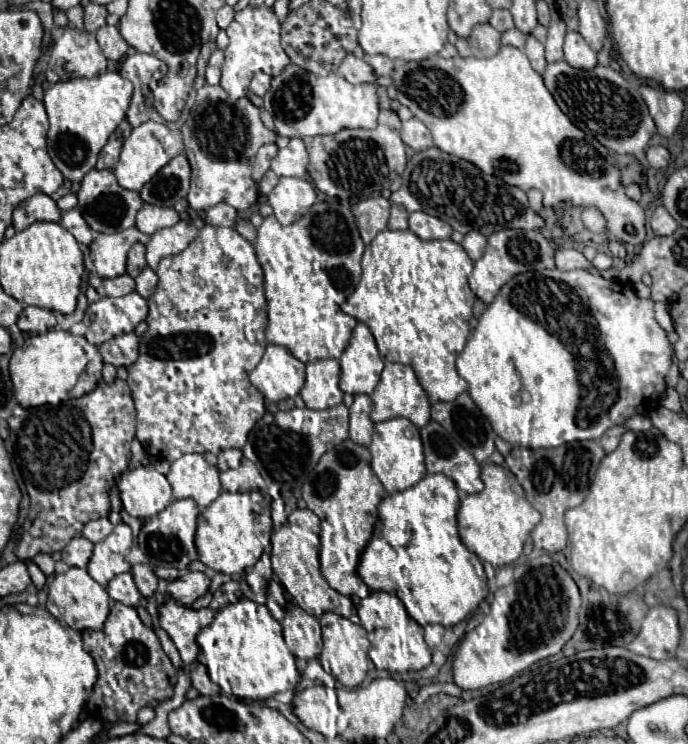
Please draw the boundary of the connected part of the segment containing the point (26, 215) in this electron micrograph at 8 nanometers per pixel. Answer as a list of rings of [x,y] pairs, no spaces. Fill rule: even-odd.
[[[36,194],[20,202],[20,206],[16,206],[12,226],[20,232],[34,222],[58,222],[58,220],[60,220],[60,210],[56,202],[48,194]]]

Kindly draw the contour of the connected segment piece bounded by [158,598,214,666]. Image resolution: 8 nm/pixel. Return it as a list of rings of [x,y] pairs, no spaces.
[[[168,598],[158,608],[160,628],[168,632],[186,666],[196,660],[200,650],[196,644],[196,634],[212,620],[214,620],[214,612],[210,608],[194,610],[188,606],[180,606],[178,602],[172,602],[172,598]]]

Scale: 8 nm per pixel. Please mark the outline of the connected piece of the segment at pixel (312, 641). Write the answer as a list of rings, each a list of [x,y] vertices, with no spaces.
[[[288,604],[286,616],[282,620],[284,640],[292,654],[300,660],[312,660],[322,650],[322,636],[320,636],[320,620],[296,604]]]

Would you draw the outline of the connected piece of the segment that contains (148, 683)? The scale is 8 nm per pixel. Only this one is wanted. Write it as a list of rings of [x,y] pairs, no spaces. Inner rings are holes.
[[[114,602],[108,620],[100,630],[84,630],[84,650],[94,658],[98,668],[98,680],[90,696],[88,708],[104,722],[136,722],[136,712],[144,706],[156,708],[160,702],[170,700],[174,694],[178,672],[160,646],[154,630],[146,628],[136,608],[122,602]]]

